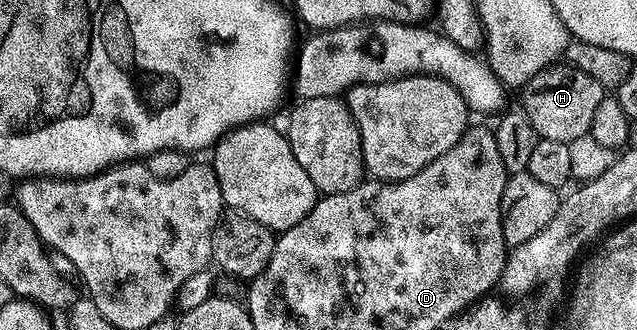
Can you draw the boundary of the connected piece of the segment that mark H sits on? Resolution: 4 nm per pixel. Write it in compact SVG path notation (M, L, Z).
M556 63L541 70L523 86L522 93L522 110L539 138L565 143L589 134L593 114L600 101L606 98L606 90L598 81L566 63Z

